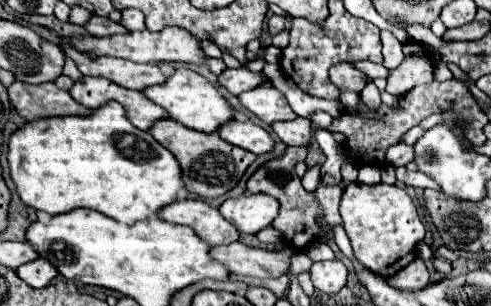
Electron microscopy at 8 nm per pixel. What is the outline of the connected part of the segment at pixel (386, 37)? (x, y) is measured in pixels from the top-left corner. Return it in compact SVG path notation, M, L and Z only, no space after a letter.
M381 30L380 39L382 43L382 55L384 58L383 65L399 66L405 58L402 44L387 30Z

